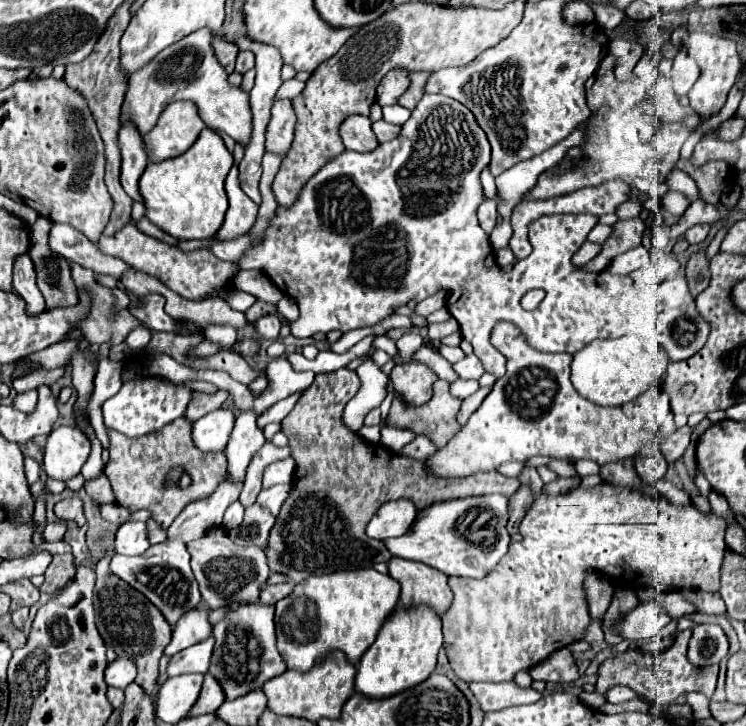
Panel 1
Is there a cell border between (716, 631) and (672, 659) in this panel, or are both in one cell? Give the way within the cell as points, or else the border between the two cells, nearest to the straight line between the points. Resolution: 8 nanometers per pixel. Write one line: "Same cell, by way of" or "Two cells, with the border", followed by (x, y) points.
Two cells, with the border (692, 630), (692, 636), (688, 643), (688, 659), (695, 666), (698, 667), (719, 665)

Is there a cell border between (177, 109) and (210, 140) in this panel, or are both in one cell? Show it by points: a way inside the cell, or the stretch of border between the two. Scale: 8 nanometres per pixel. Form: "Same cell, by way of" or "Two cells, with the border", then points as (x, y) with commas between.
Two cells, with the border (150, 161), (157, 163), (181, 156), (183, 152), (191, 149), (191, 146), (199, 138), (199, 134), (206, 127)

